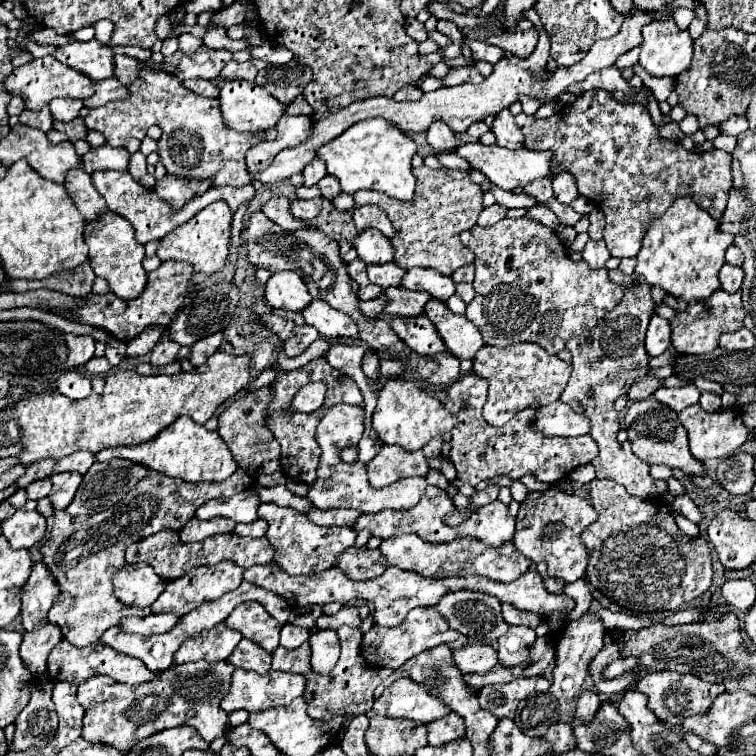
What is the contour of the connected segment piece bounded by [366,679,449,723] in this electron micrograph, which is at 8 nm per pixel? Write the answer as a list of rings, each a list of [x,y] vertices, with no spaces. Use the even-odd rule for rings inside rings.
[[[399,679],[391,683],[381,697],[375,699],[373,709],[366,714],[368,718],[373,715],[397,717],[397,719],[413,719],[419,723],[429,723],[447,715],[449,709],[441,705],[439,699],[423,691],[411,679]]]

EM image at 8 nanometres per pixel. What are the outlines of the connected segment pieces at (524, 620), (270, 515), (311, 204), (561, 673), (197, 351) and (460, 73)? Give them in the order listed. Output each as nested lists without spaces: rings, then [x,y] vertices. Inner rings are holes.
[[[503,603],[503,619],[509,623],[509,625],[527,625],[531,629],[535,629],[543,619],[539,615],[533,615],[529,611],[519,611],[507,603]]]
[[[261,503],[257,513],[269,523],[265,537],[275,547],[275,563],[281,565],[289,575],[315,575],[333,567],[337,555],[343,549],[349,549],[357,537],[351,527],[319,527],[291,507]]]
[[[315,197],[315,199],[295,199],[291,203],[291,213],[295,215],[295,219],[311,221],[313,217],[319,215],[321,203],[323,203],[323,197]]]
[[[583,615],[577,621],[571,621],[563,633],[563,637],[557,643],[557,655],[555,655],[555,667],[553,667],[553,683],[549,687],[547,693],[541,695],[533,695],[527,697],[523,703],[519,703],[517,707],[517,715],[515,715],[515,723],[519,725],[519,729],[525,735],[531,737],[539,737],[545,735],[547,729],[553,723],[565,721],[571,723],[573,719],[573,711],[575,711],[575,703],[577,697],[581,695],[581,687],[585,683],[585,677],[589,675],[589,665],[591,659],[605,647],[605,629],[599,621],[599,617],[595,615]]]
[[[215,333],[211,337],[205,337],[201,341],[197,341],[193,347],[191,347],[191,355],[189,355],[189,361],[193,367],[201,367],[221,345],[221,339],[223,339],[223,333]]]
[[[455,67],[449,71],[449,75],[443,79],[443,83],[447,87],[451,87],[451,85],[461,85],[461,83],[479,83],[481,79],[483,77],[471,67]]]

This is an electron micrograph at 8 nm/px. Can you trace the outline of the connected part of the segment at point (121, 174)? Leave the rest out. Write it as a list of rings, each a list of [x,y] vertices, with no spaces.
[[[95,171],[91,177],[93,177],[93,185],[97,187],[97,191],[105,197],[107,207],[109,207],[113,213],[121,215],[123,219],[127,219],[127,221],[133,225],[133,229],[135,229],[135,239],[137,239],[139,243],[143,243],[143,245],[149,243],[149,241],[155,241],[155,239],[163,239],[171,229],[175,229],[177,225],[189,221],[197,211],[201,211],[203,207],[207,207],[207,205],[213,203],[213,201],[225,201],[225,203],[231,207],[231,211],[237,213],[237,209],[239,209],[243,203],[249,203],[249,201],[255,199],[255,195],[257,195],[257,191],[255,191],[253,185],[235,187],[235,189],[233,189],[233,187],[211,187],[205,195],[201,195],[201,197],[197,197],[197,199],[191,199],[183,209],[175,211],[175,215],[173,215],[173,213],[171,213],[171,207],[169,207],[167,203],[163,203],[163,201],[155,195],[153,189],[141,187],[141,185],[131,177],[129,171]]]

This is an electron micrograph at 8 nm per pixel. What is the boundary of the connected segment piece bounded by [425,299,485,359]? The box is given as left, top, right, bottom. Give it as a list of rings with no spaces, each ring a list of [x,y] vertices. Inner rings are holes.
[[[431,299],[425,307],[425,315],[433,321],[449,353],[457,359],[475,359],[477,351],[485,345],[479,329],[465,315],[451,313],[443,301]]]

